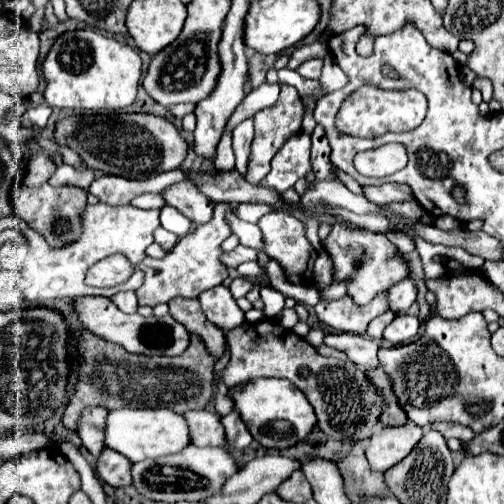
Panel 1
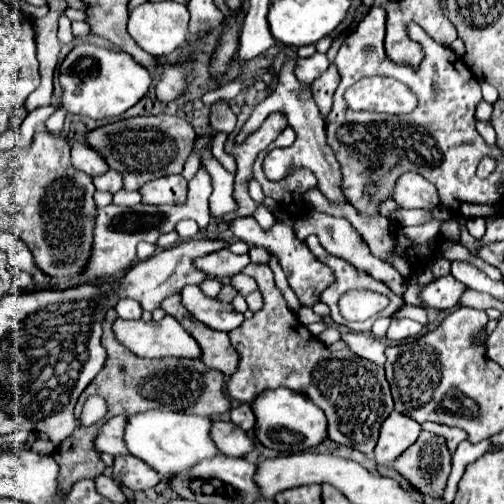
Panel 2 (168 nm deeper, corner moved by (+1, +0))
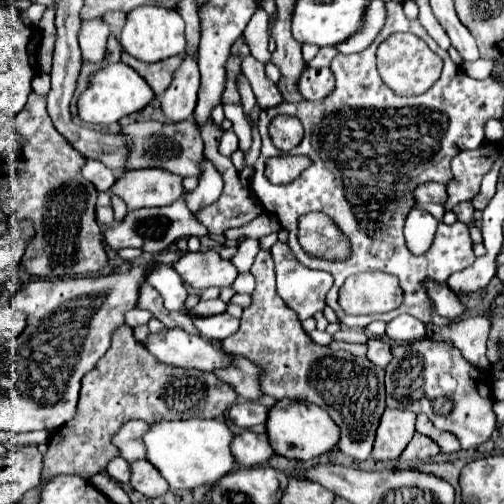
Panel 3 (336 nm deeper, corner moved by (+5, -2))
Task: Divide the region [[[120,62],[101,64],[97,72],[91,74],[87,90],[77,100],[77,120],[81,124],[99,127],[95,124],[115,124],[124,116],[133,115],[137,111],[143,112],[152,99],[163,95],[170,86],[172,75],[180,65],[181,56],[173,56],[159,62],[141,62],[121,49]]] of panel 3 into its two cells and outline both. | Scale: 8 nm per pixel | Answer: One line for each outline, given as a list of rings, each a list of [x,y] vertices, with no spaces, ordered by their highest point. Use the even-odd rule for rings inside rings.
[[[121,49],[120,59],[127,66],[131,66],[137,71],[139,76],[142,76],[145,82],[153,89],[156,98],[163,95],[164,90],[170,86],[172,75],[180,65],[181,56],[173,56],[159,62],[147,63],[141,62],[130,56],[127,51]]]
[[[123,61],[112,64],[101,64],[97,72],[91,74],[87,90],[77,100],[77,120],[81,124],[99,127],[95,124],[115,124],[124,116],[133,115],[137,111],[143,112],[152,99],[156,98],[153,89],[145,82],[137,71],[127,66]]]

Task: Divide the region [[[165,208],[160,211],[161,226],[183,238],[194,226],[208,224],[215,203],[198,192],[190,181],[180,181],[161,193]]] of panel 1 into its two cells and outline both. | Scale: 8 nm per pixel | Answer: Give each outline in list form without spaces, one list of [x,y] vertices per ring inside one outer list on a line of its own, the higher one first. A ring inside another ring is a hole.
[[[180,181],[166,188],[161,193],[165,205],[173,206],[180,211],[194,226],[208,224],[213,218],[215,203],[198,192],[190,181]]]
[[[165,205],[165,208],[160,211],[159,219],[165,230],[178,235],[179,238],[183,238],[194,227],[193,222],[187,220],[186,216],[183,216],[180,211],[176,211],[173,206]]]

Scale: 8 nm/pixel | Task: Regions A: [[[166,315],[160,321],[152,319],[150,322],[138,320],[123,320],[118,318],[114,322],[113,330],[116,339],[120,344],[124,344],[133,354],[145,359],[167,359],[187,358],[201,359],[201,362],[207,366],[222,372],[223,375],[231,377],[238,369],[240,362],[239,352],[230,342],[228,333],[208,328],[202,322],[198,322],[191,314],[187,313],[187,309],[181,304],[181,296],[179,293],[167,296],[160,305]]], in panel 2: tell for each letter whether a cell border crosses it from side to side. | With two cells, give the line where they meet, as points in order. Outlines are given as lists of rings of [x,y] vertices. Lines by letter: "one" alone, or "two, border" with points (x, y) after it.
A: two, border (166, 315), (171, 315), (197, 342), (201, 350), (200, 358)

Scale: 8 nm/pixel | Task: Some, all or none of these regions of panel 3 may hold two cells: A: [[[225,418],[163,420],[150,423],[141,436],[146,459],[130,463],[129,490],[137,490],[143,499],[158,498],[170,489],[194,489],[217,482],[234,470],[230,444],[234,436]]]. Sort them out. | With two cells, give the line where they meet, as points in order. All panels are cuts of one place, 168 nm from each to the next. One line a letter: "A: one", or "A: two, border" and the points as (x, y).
A: two, border (145, 459), (162, 476), (170, 488)

